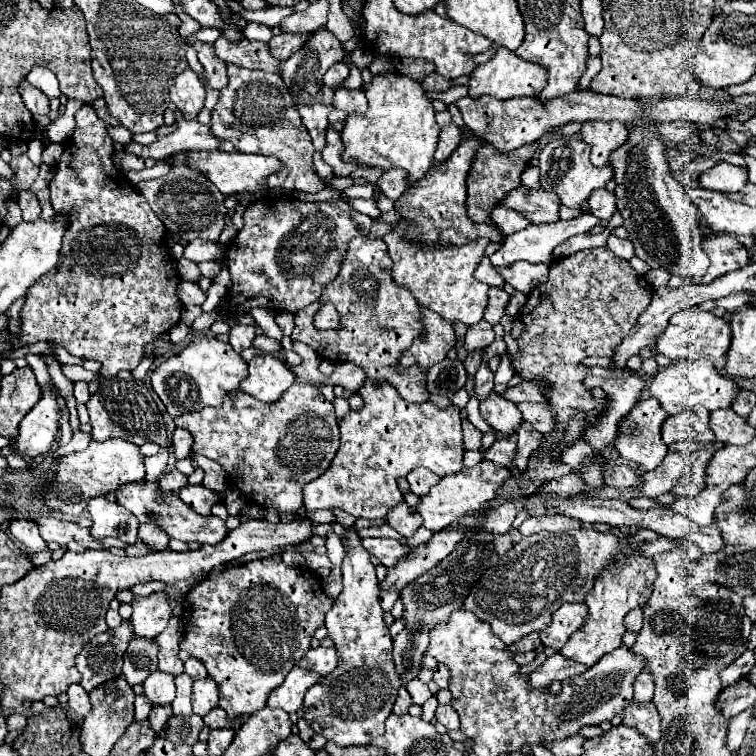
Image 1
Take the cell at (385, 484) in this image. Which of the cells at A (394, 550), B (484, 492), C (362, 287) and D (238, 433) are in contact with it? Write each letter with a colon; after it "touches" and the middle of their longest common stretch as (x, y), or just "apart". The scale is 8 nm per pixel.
A: apart
B: touches (451, 473)
C: touches (397, 390)
D: touches (327, 466)

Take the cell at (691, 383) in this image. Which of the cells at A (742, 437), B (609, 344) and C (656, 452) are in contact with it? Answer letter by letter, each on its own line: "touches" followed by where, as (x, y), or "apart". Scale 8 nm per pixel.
A: touches (719, 408)
B: apart
C: touches (660, 405)

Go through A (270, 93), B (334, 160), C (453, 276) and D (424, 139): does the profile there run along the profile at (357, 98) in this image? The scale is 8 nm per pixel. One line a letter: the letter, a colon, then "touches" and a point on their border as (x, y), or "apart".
A: apart
B: apart
C: apart
D: touches (367, 104)

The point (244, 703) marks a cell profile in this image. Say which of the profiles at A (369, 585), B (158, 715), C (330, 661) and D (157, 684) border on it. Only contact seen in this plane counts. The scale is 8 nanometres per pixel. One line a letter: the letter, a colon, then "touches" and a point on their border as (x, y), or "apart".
A: touches (327, 612)
B: apart
C: touches (304, 655)
D: apart

